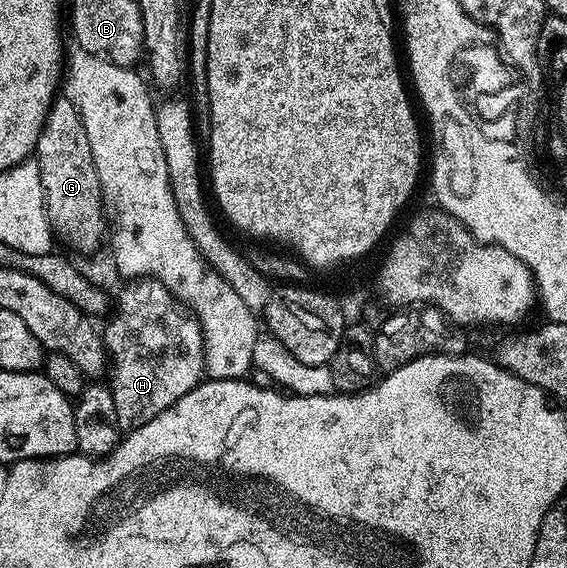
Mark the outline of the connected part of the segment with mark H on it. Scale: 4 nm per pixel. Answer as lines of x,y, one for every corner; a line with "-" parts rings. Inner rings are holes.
136,279
125,285
128,286
121,291
120,298
115,298
112,322
103,326
102,336
110,362
110,373
112,369
110,388
114,411
118,415
121,430
131,431
169,409
174,402
182,399
182,395
201,384
205,376
204,336
195,317
161,281

